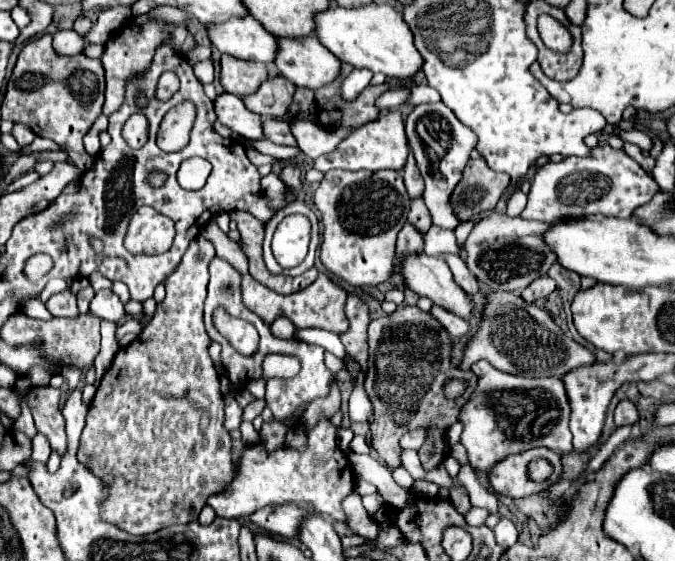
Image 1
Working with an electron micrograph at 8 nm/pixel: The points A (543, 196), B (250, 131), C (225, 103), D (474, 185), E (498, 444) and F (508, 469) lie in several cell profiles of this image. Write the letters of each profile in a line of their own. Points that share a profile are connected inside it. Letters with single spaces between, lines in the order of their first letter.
A
B C
D
E
F

